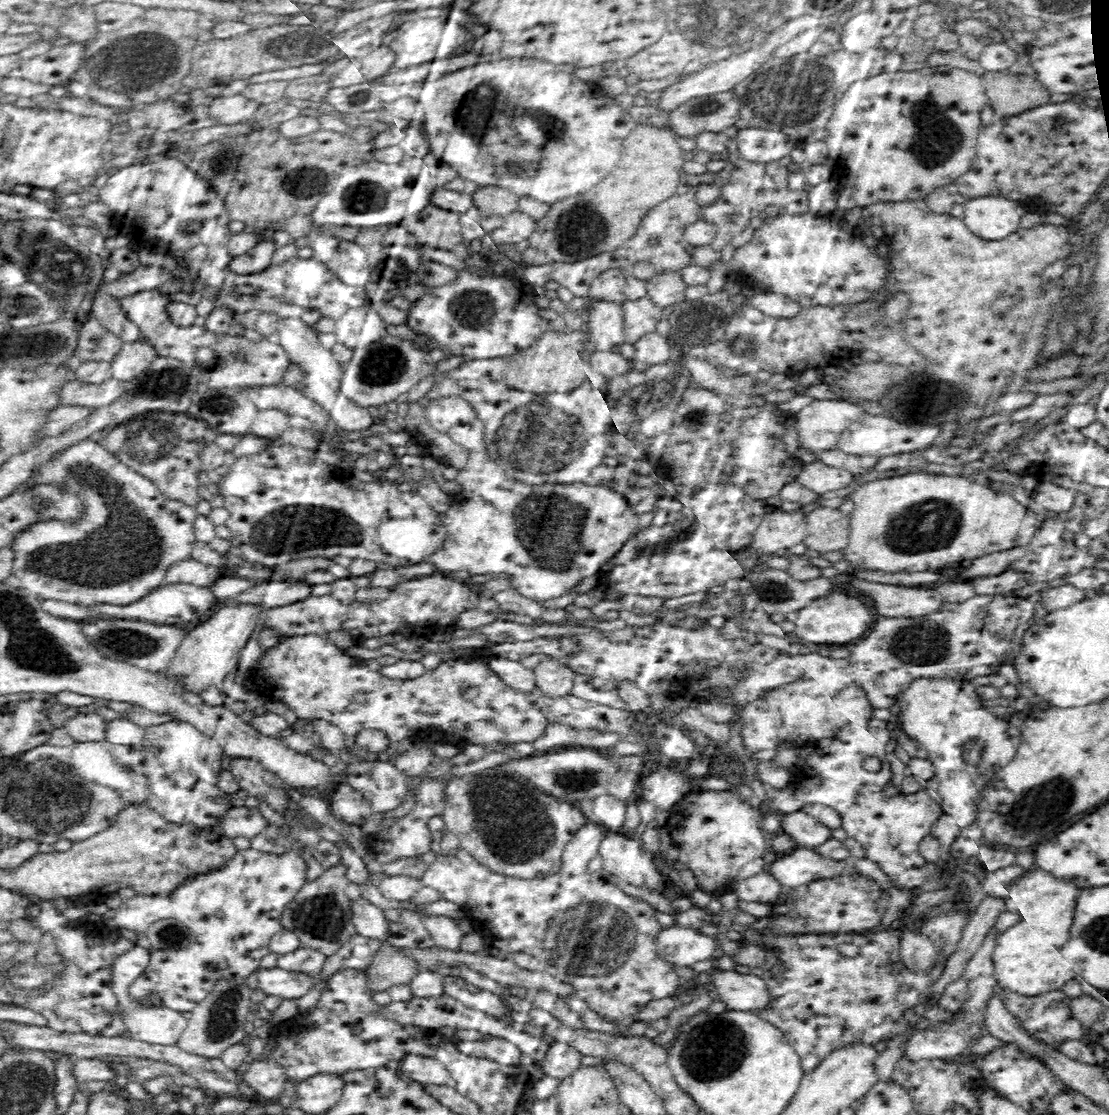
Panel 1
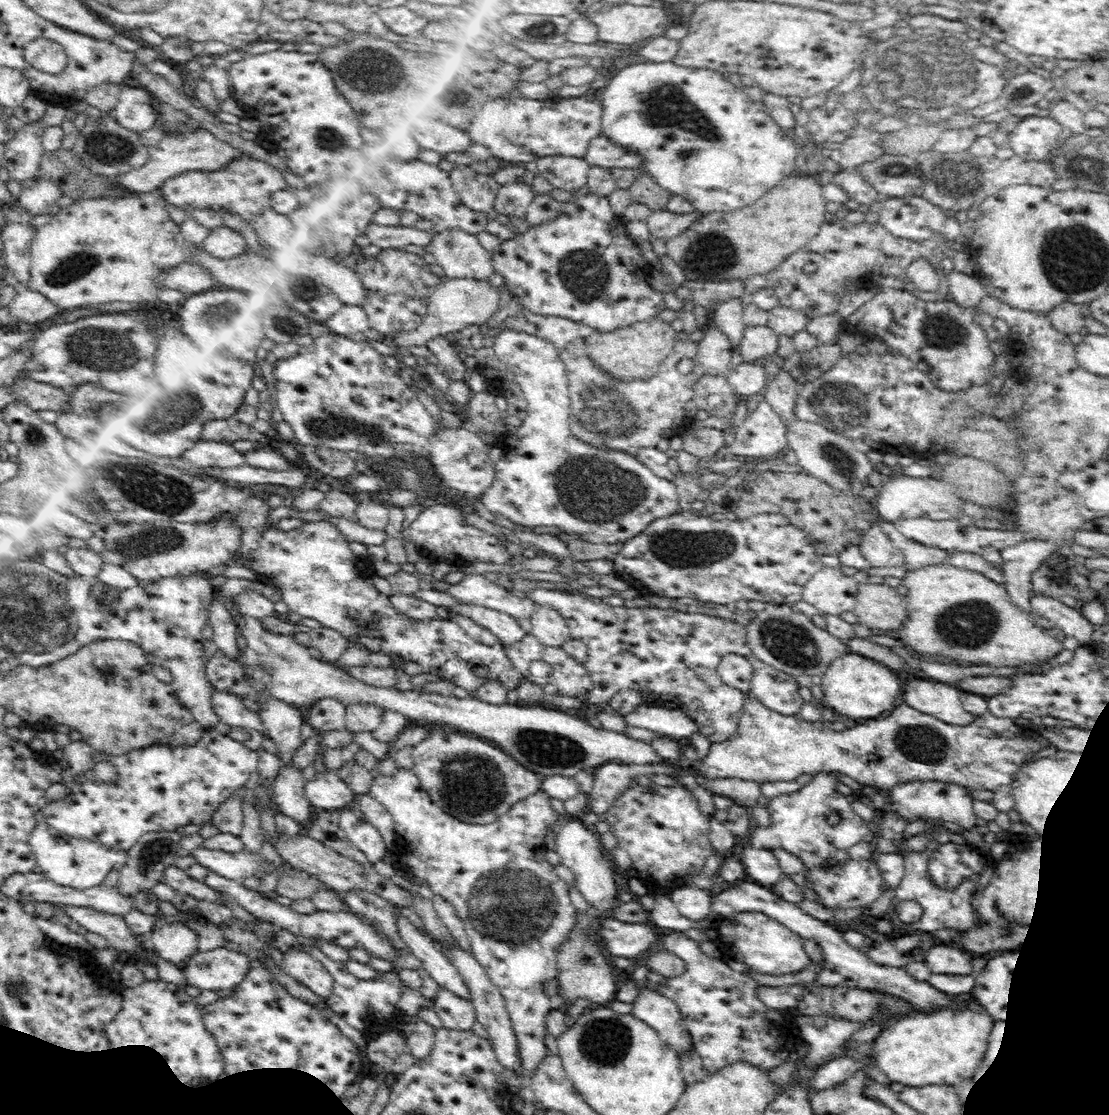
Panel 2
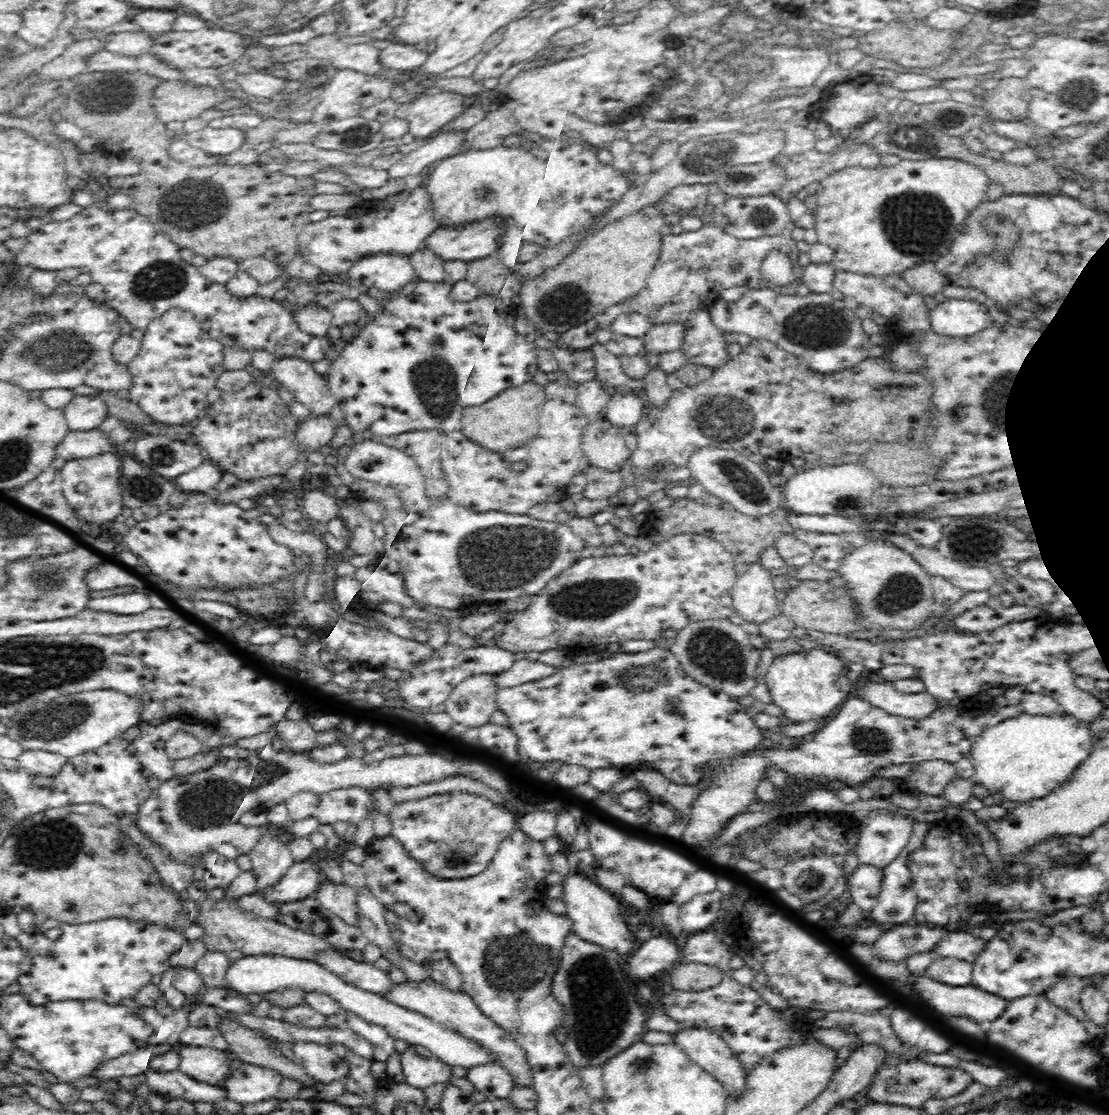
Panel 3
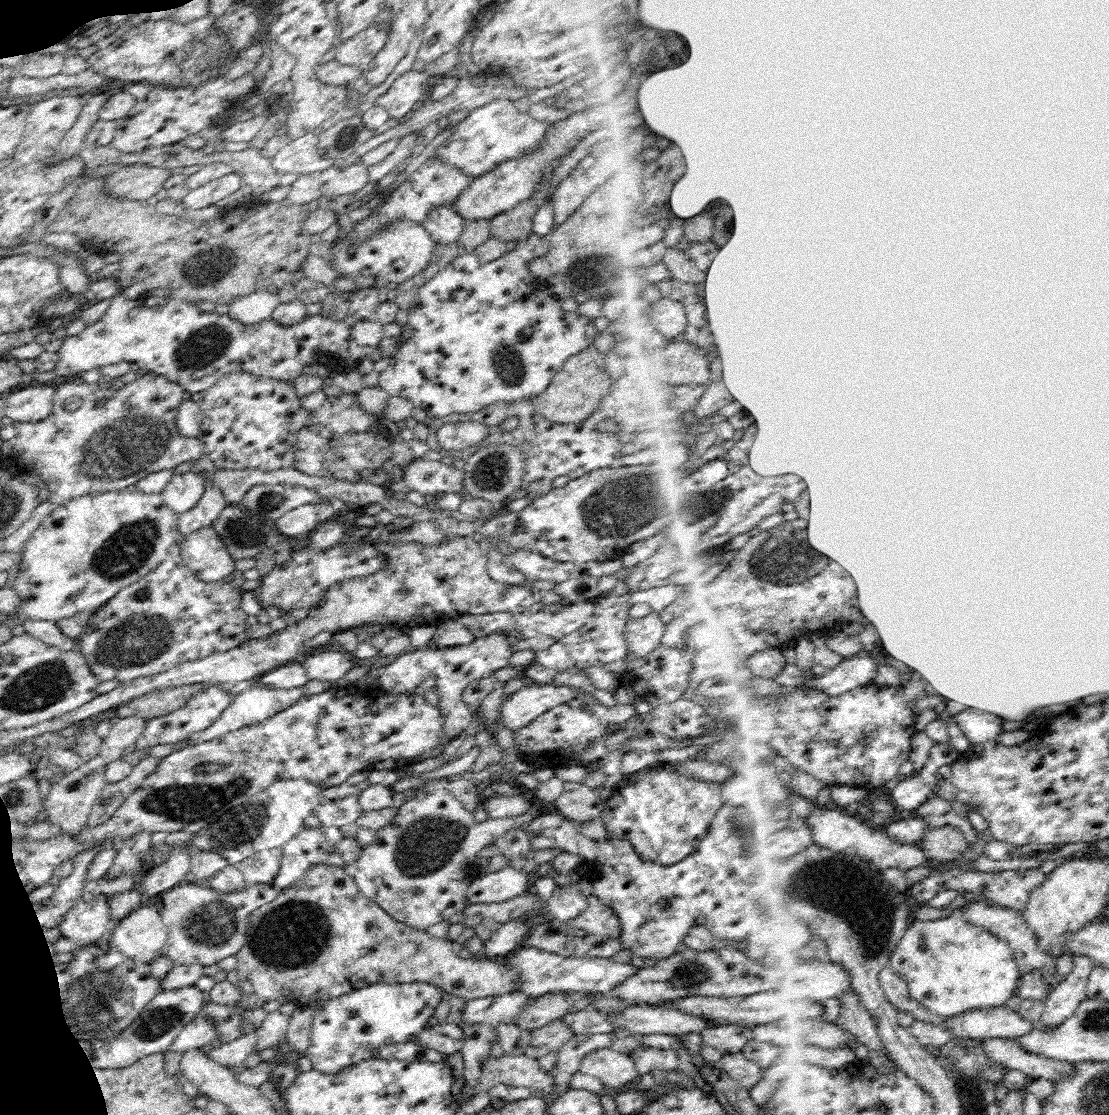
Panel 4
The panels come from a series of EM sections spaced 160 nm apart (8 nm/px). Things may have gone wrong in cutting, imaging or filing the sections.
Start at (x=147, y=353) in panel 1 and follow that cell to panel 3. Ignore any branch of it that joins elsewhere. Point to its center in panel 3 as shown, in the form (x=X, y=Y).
(x=82, y=413)

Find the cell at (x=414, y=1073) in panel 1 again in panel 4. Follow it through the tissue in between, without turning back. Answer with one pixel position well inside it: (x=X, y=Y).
(x=616, y=1069)

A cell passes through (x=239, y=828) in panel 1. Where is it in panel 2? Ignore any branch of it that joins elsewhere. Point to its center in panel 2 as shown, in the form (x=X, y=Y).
(x=229, y=710)

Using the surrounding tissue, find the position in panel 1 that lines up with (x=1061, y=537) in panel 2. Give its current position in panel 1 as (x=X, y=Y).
(x=992, y=410)

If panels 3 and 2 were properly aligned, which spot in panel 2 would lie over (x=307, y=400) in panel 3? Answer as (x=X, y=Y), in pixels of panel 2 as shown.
(x=458, y=272)

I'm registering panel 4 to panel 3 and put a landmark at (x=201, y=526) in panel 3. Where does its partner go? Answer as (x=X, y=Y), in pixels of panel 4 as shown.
(x=327, y=552)

